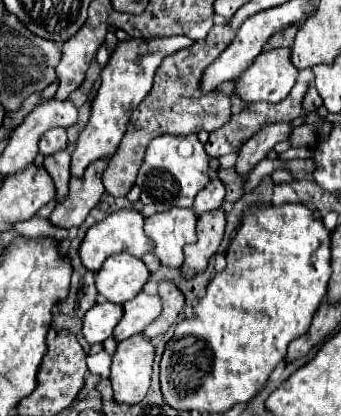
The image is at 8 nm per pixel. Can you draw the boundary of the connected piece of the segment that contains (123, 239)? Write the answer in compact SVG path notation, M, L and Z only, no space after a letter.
M136 210L112 212L110 216L106 216L102 222L96 222L86 232L86 236L78 248L78 254L80 254L84 268L92 270L92 272L98 272L100 266L104 264L104 260L112 254L118 254L118 252L128 252L136 258L142 258L144 254L152 252L152 242L148 242L148 236L144 234L144 214L140 214Z

